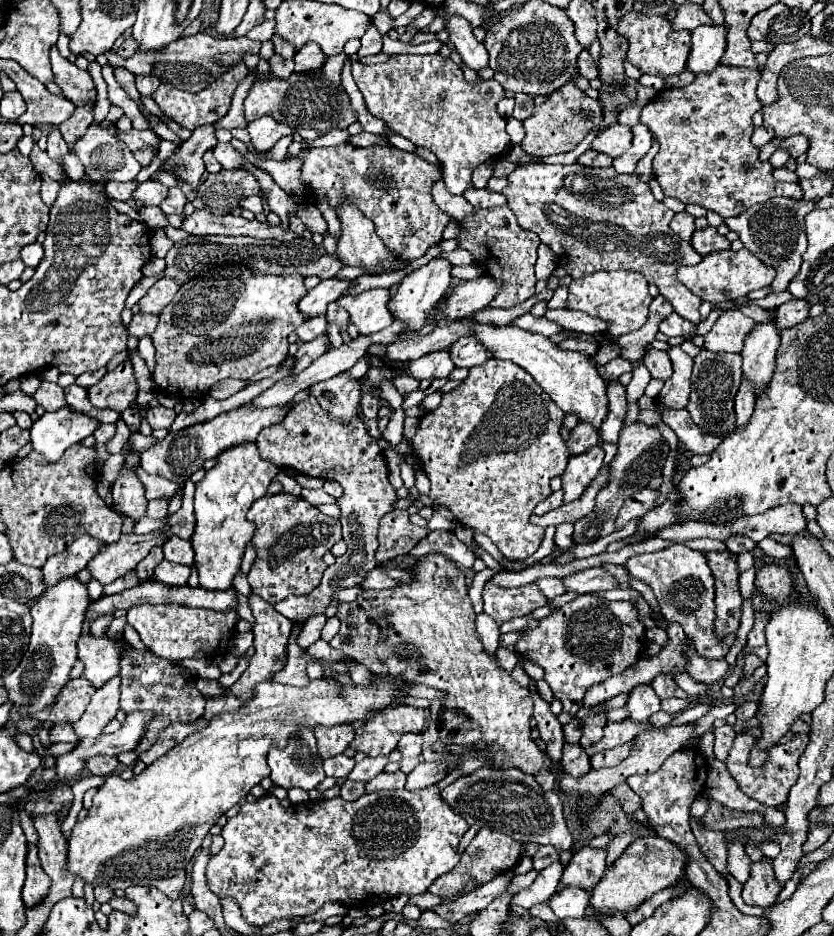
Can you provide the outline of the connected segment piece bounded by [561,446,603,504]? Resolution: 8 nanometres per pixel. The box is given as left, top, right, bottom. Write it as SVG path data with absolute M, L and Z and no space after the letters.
M593 446L585 454L571 456L569 464L561 476L563 480L563 504L577 500L591 484L591 480L599 474L603 466L603 450L601 446Z

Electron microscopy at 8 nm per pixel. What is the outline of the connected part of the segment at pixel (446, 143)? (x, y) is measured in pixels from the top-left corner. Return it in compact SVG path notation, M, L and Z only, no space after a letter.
M393 54L383 64L367 66L359 60L351 60L351 64L367 110L399 136L431 150L441 162L443 180L451 194L463 194L473 188L471 172L487 158L507 152L511 140L505 132L505 118L495 110L505 92L493 78L477 86L467 84L463 70L451 58L441 58L439 54Z

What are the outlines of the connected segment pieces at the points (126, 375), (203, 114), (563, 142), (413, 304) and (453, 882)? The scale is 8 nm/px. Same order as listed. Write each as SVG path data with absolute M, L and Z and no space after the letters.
M129 360L121 362L113 372L107 372L99 384L91 386L89 402L97 408L111 408L115 412L123 412L135 402L137 382L133 378L133 366Z
M243 62L235 64L229 72L221 74L211 86L207 86L205 90L201 92L183 92L183 90L177 90L173 86L159 86L153 94L153 100L159 104L159 108L171 116L175 122L179 122L181 126L189 128L189 130L195 130L197 126L203 126L203 124L213 124L217 122L219 118L223 118L231 106L231 98L233 98L233 92L235 88L245 80L245 76L249 74L247 66Z
M575 74L567 84L563 84L559 90L551 92L543 104L537 104L533 114L523 120L525 128L525 140L521 142L523 150L533 156L551 156L551 154L561 154L573 150L585 136L587 132L603 122L603 108L599 106L597 98L589 98L583 90L577 88L575 80L579 74Z
M437 256L437 258L433 258L429 264L425 264L425 266L417 268L415 272L407 274L407 276L401 280L397 292L391 296L391 300L389 300L389 304L387 304L387 308L391 310L391 316L393 316L397 322L403 322L409 332L419 332L419 330L425 326L425 322L427 322L427 318L429 318L433 306L435 306L435 304L439 302L439 298L445 294L445 288L447 288L449 282L451 282L451 268L453 268L453 264L451 264L449 260L445 260L443 256Z
M483 828L483 830L479 830L479 834L471 840L471 844L467 846L467 850L463 852L461 862L459 862L451 872L443 874L443 878L437 878L437 880L429 886L429 892L435 894L435 896L439 896L439 898L449 898L449 896L457 894L457 892L461 890L461 886L463 886L467 880L471 880L471 878L477 882L477 886L481 886L481 884L493 880L493 876L495 876L499 870L501 870L501 872L511 870L511 868L517 864L519 858L521 858L519 842L515 842L513 838L509 838L507 834L503 834L503 832L499 832L499 830L487 830L487 828Z

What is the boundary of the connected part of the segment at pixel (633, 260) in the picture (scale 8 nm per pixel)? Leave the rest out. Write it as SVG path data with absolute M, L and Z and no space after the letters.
M523 164L517 166L507 176L507 188L503 194L509 200L509 208L515 212L517 222L531 232L537 232L541 242L547 244L557 254L557 270L555 276L569 274L571 278L581 278L599 270L635 270L641 272L649 284L655 284L665 296L675 312L695 324L699 324L701 300L693 296L679 280L677 268L683 264L699 264L701 254L693 250L689 242L683 238L675 238L671 234L669 222L673 218L673 210L665 208L663 202L655 200L649 186L637 174L617 174L613 168L587 168L581 164Z

